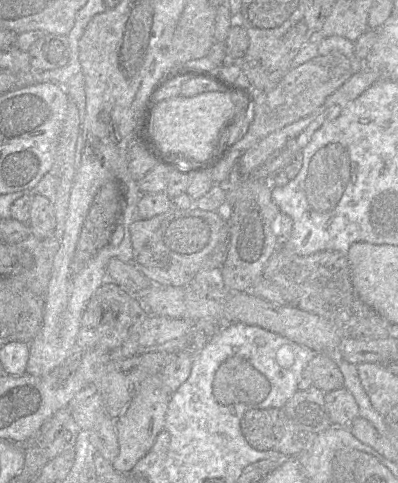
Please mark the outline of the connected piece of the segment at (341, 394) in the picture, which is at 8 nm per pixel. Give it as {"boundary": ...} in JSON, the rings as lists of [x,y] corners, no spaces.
{"boundary":[[[345,387],[326,392],[324,400],[331,426],[348,426],[358,417],[358,404]]]}

